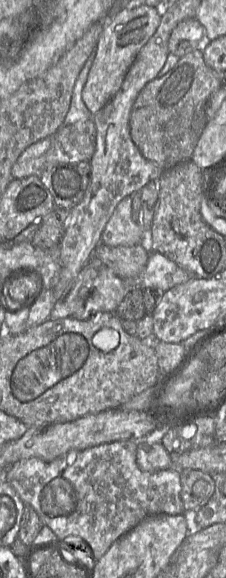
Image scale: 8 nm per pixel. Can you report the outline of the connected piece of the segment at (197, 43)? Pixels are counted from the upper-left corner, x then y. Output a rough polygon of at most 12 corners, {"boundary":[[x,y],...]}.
{"boundary":[[195,18],[181,21],[171,32],[169,53],[179,57],[206,42]]}

